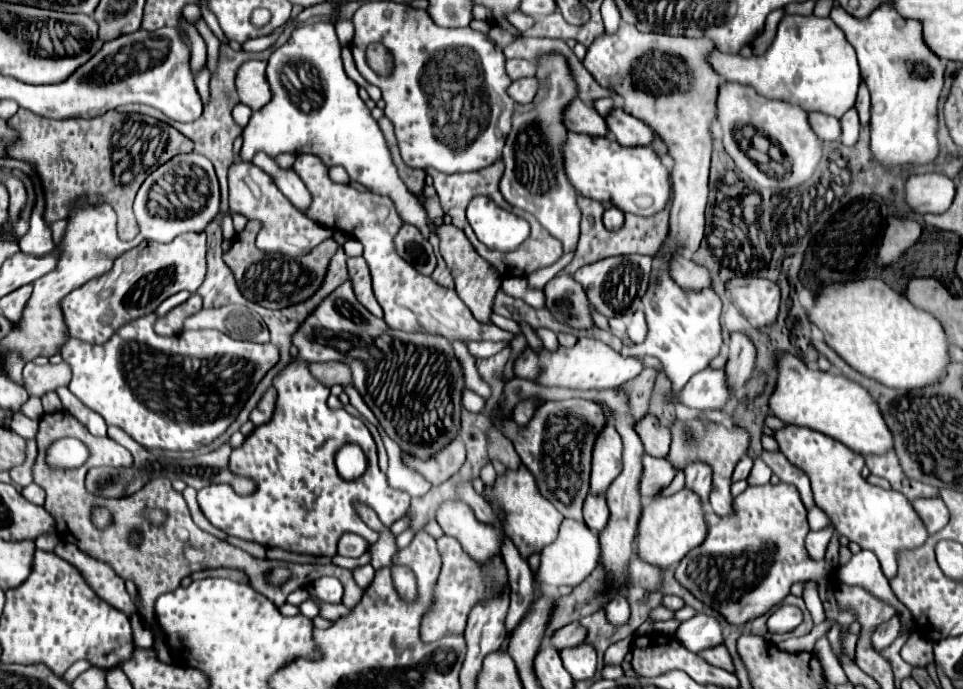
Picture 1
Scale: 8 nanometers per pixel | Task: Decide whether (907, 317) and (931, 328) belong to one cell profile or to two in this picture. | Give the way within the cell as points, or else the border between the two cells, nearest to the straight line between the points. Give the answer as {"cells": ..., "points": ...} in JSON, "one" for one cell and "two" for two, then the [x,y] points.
{"cells":"one","points":[[919,320]]}

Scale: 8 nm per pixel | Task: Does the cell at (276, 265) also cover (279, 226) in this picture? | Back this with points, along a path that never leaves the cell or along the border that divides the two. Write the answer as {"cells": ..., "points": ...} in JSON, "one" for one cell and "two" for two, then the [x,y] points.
{"cells":"two","points":[[249,221],[260,222],[261,228],[257,233],[255,243],[260,250],[267,253],[298,257],[311,252],[318,244]]}

